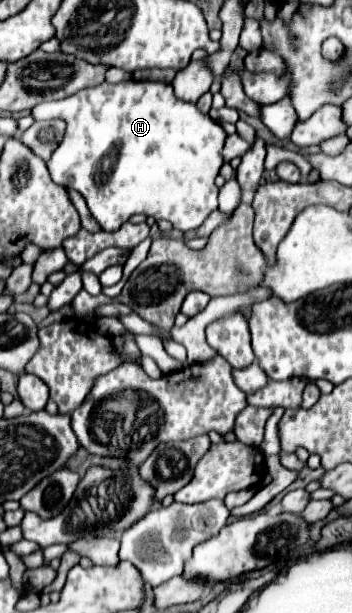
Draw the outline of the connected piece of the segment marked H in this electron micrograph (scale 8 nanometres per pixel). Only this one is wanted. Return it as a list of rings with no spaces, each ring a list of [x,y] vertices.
[[[125,80],[125,82],[119,82],[119,84],[107,84],[107,82],[103,82],[103,84],[99,84],[99,86],[95,86],[95,88],[87,88],[87,90],[81,90],[81,92],[77,92],[77,94],[73,94],[73,96],[69,96],[69,98],[63,98],[63,100],[51,100],[51,102],[43,102],[43,104],[39,104],[39,106],[33,106],[31,108],[31,114],[35,121],[44,121],[46,119],[61,119],[67,122],[67,132],[65,132],[65,138],[63,138],[63,142],[59,144],[59,148],[53,152],[53,156],[51,156],[51,160],[47,162],[47,168],[49,168],[49,174],[51,174],[51,180],[53,182],[57,182],[57,184],[61,184],[61,186],[65,186],[65,188],[73,188],[73,190],[77,190],[83,198],[85,198],[85,202],[87,202],[87,206],[89,206],[89,210],[91,210],[91,214],[93,214],[93,218],[101,224],[101,228],[103,230],[117,230],[123,222],[127,222],[129,220],[129,216],[133,216],[133,214],[145,214],[145,216],[153,216],[155,220],[169,220],[175,228],[179,228],[179,230],[183,230],[183,232],[187,232],[187,230],[191,230],[191,228],[197,228],[199,224],[203,224],[203,220],[217,208],[217,194],[219,194],[219,188],[215,186],[215,176],[219,174],[219,168],[223,166],[223,158],[221,158],[221,148],[223,148],[223,142],[225,142],[225,132],[223,132],[223,128],[215,122],[215,120],[211,120],[207,114],[203,114],[201,110],[197,110],[197,106],[195,104],[191,104],[191,102],[183,102],[183,100],[179,100],[179,98],[175,98],[175,94],[173,94],[173,90],[171,90],[171,84],[167,84],[167,82],[153,82],[153,80]]]

